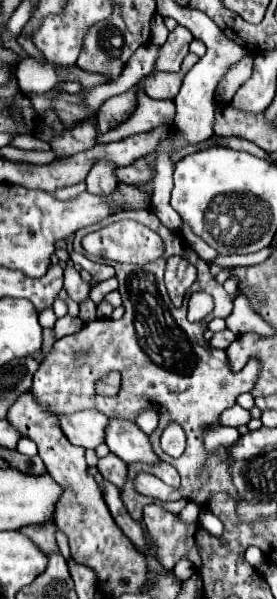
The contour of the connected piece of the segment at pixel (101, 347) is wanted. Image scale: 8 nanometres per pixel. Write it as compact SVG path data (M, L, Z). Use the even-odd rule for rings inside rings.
M164 257L148 263L148 265L128 265L128 263L116 263L110 261L110 265L116 269L116 279L118 279L118 291L124 299L124 307L126 313L119 320L97 319L84 323L84 326L78 333L74 335L66 335L62 339L58 339L50 351L50 355L44 359L44 363L40 365L40 371L36 371L36 379L32 385L32 395L34 401L48 413L72 413L72 411L80 411L80 409L96 409L108 417L120 417L120 419L130 419L134 421L136 413L140 409L156 409L160 415L166 415L162 419L172 419L176 423L182 425L182 429L186 431L188 437L188 445L186 451L182 453L182 457L172 459L168 455L164 455L164 451L160 449L160 435L164 427L158 427L152 435L150 435L150 443L154 453L172 463L180 477L182 483L178 489L174 487L154 487L154 485L134 485L136 491L140 491L142 495L154 497L158 501L176 501L176 499L196 499L200 505L208 503L210 495L216 493L226 493L232 499L238 499L236 489L232 487L232 479L228 479L228 455L226 449L220 447L216 453L212 453L210 457L206 457L206 451L202 447L202 431L206 425L210 423L218 423L218 415L232 407L236 403L236 397L242 393L252 391L252 387L258 381L258 373L260 373L260 362L257 358L251 358L240 373L232 373L228 367L228 359L226 359L226 351L214 349L210 347L204 339L202 333L206 331L206 323L210 321L208 317L204 321L196 321L190 323L186 319L186 309L182 307L174 307L172 301L168 301L168 291L164 287ZM110 371L118 371L122 375L122 385L116 397L104 397L96 393L96 383L106 377ZM206 467L210 471L210 481L204 487L198 487L198 471Z

